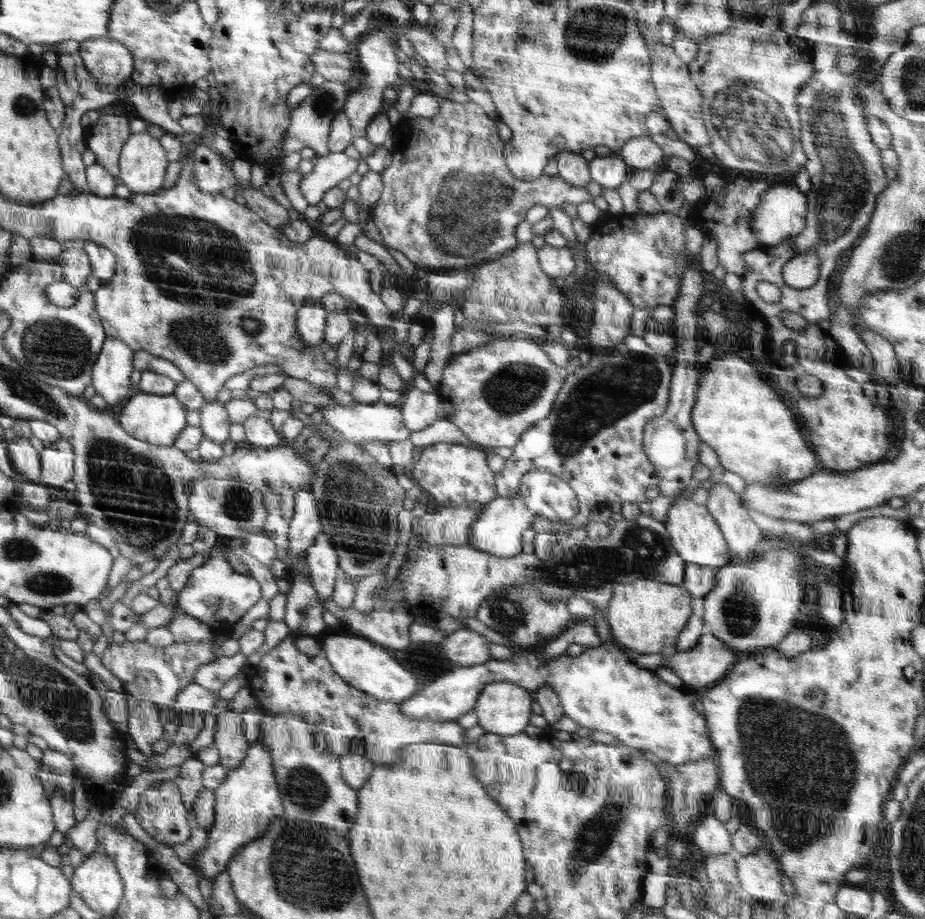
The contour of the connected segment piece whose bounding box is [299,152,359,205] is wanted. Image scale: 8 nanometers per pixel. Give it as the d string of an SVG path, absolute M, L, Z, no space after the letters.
M328 152L324 157L315 157L314 169L300 181L300 192L310 205L318 204L327 190L357 172L358 161L343 152Z

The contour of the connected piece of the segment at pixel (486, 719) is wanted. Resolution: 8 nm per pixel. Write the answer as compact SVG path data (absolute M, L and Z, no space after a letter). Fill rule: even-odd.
M500 681L487 684L481 690L473 709L478 716L478 725L486 733L512 736L513 734L524 733L524 728L530 723L533 700L535 700L534 694L531 694L530 691L508 681Z

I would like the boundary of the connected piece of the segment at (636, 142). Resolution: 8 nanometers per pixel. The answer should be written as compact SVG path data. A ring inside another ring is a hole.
M650 136L631 138L617 153L621 160L639 170L653 169L663 158L663 151Z

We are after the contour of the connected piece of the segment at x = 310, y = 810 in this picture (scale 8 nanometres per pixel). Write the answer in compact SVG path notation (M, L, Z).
M264 713L257 740L269 750L274 782L286 814L304 821L314 821L348 834L358 808L358 793L341 776L339 757L326 750L325 736L316 725L294 714Z

